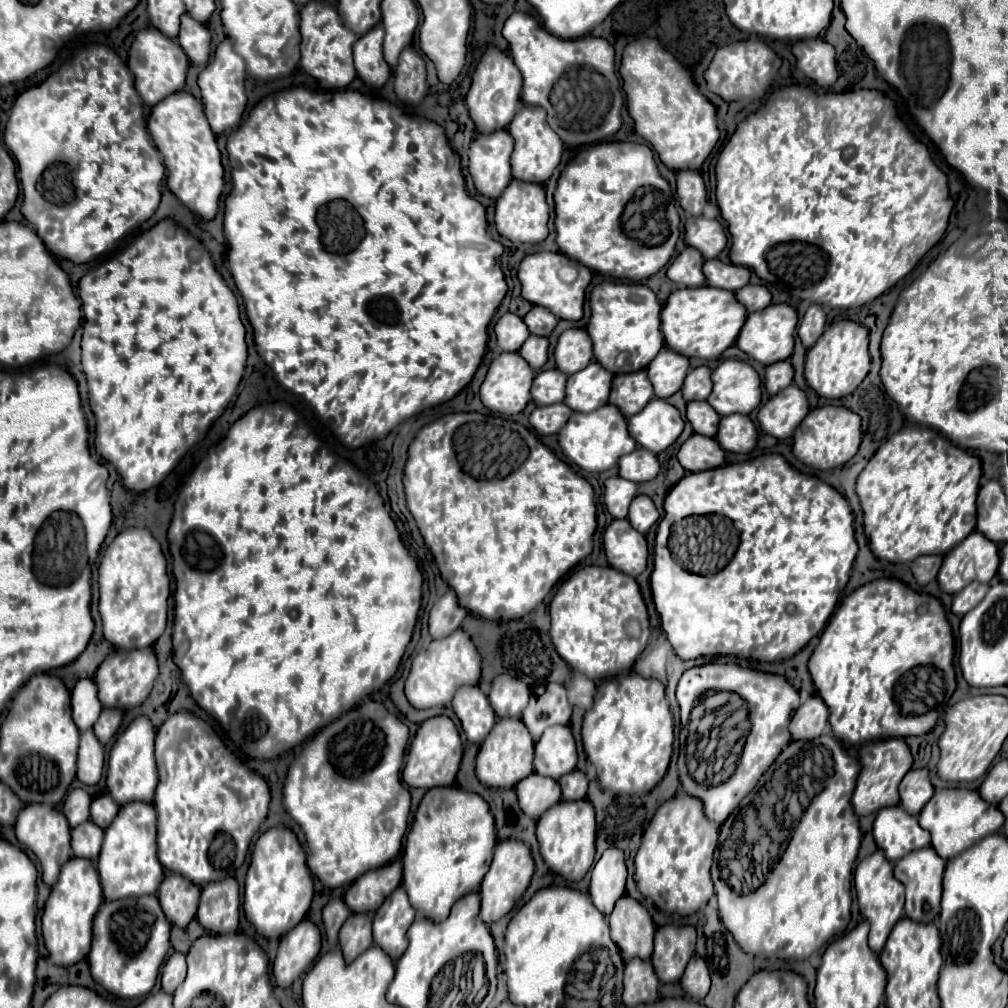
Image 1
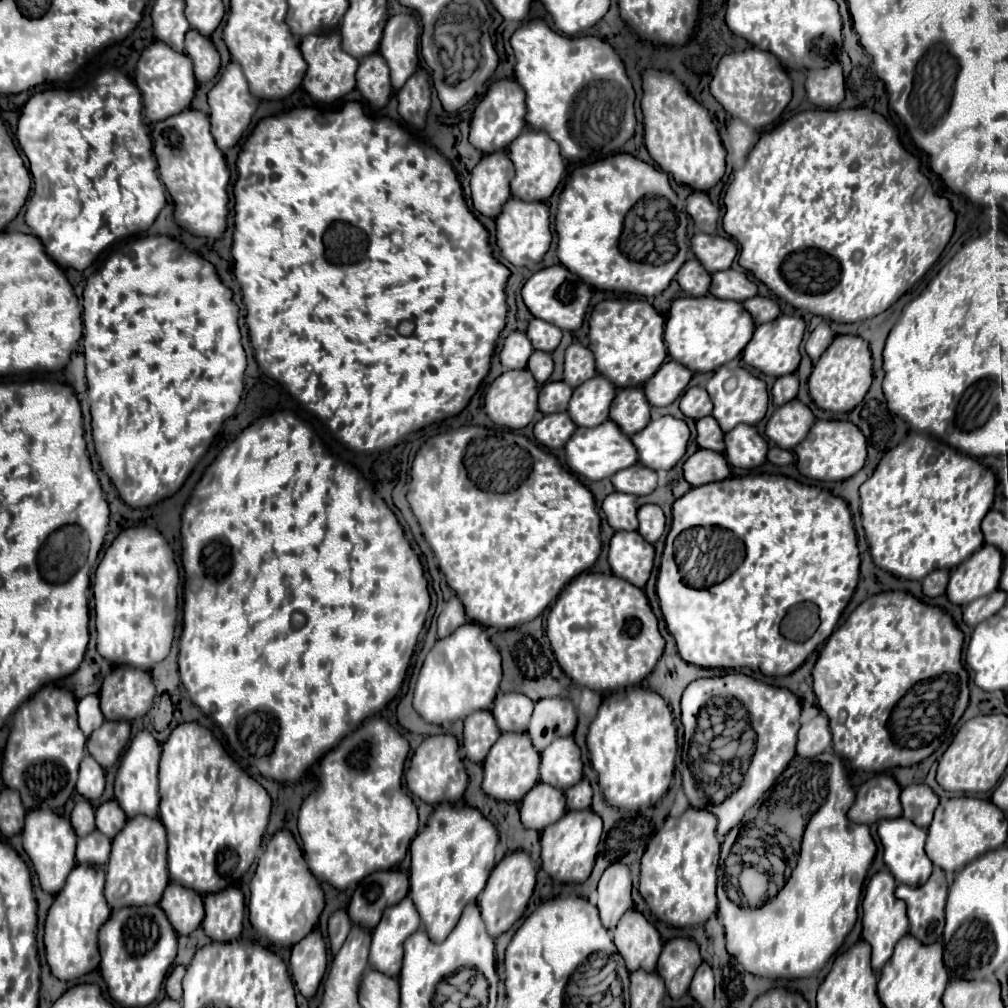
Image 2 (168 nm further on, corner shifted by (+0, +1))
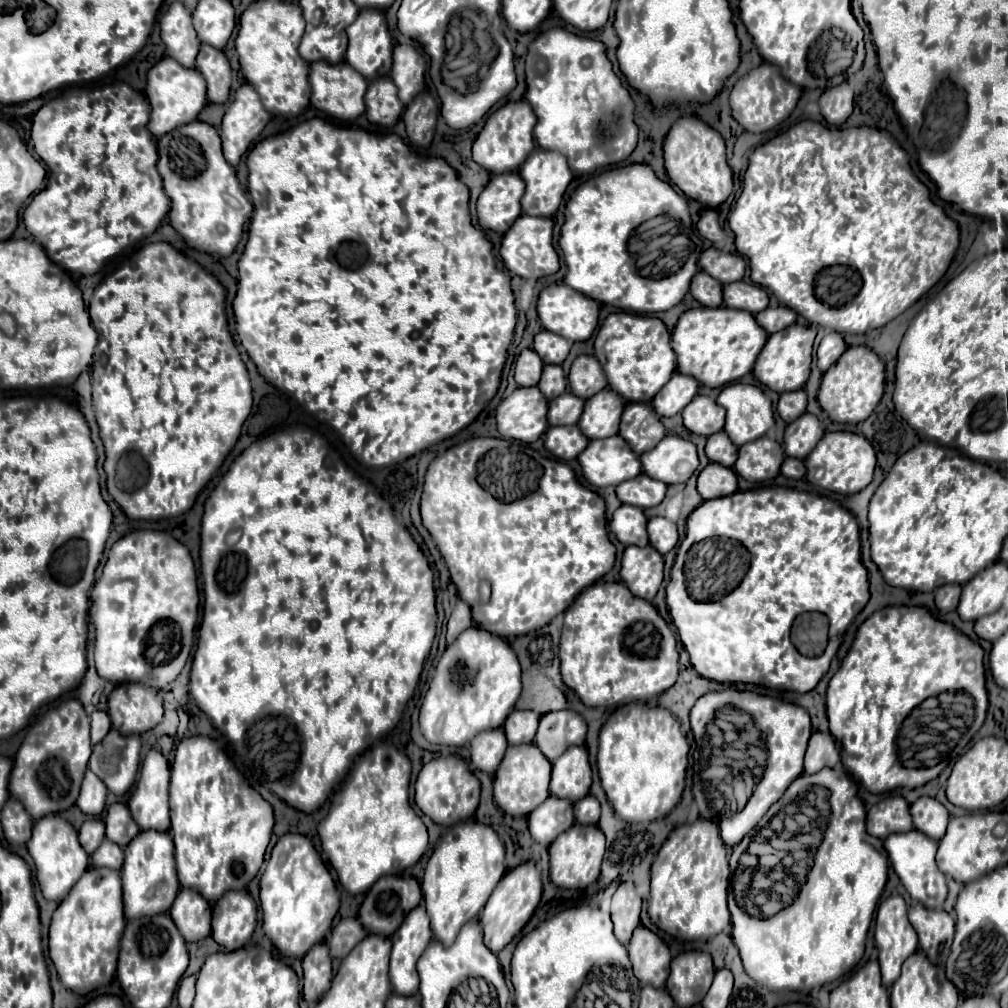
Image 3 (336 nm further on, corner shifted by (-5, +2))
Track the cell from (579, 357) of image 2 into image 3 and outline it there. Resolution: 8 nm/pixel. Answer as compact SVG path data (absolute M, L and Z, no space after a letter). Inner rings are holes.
M579 356L571 366L569 386L571 386L571 392L583 400L589 400L597 392L601 392L607 386L607 382L597 358Z

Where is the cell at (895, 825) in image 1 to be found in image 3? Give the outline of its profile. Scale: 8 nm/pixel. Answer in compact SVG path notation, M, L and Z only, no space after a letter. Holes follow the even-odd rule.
M911 830L911 832L903 832L903 834L891 834L885 840L885 850L887 856L893 864L893 870L897 872L899 880L903 882L905 890L909 892L909 896L923 904L929 910L939 908L945 900L947 900L947 882L945 882L945 874L937 868L935 864L935 854L937 854L937 842L933 842L931 838L927 838L925 834L921 834L919 830Z

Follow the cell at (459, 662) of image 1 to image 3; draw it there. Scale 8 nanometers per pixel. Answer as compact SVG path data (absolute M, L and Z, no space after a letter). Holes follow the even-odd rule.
M471 626L459 638L447 646L443 658L435 668L435 676L431 680L429 692L425 694L419 724L423 736L431 744L445 744L445 746L465 746L469 744L479 732L501 728L507 716L513 712L513 706L521 694L521 666L511 650L511 646L483 628ZM465 662L469 672L475 672L473 682L467 684L465 678L453 682L449 676L451 664Z

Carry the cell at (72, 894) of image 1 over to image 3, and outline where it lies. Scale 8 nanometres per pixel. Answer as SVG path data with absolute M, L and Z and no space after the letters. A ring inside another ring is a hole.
M89 868L57 906L49 928L49 954L67 990L85 996L111 984L117 972L119 940L125 924L121 874L109 868Z

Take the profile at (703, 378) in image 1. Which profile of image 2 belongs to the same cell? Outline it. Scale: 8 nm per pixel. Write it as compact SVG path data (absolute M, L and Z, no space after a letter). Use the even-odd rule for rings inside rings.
M704 387L686 389L686 393L682 395L682 401L680 401L680 411L692 419L700 419L704 415L710 415L712 413L712 399L710 399L708 391Z

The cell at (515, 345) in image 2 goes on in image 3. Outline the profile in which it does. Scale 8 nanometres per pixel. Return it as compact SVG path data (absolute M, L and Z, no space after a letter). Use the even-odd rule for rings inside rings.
M523 350L515 362L515 382L521 388L537 386L543 372L543 362L535 350Z

